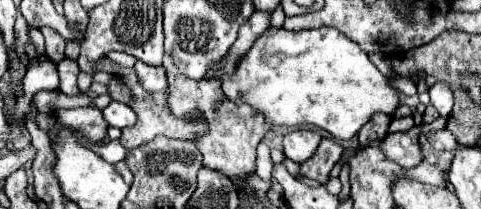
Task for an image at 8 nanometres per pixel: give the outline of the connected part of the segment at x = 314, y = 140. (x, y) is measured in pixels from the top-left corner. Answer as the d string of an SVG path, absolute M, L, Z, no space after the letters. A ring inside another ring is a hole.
M294 130L294 132L288 132L284 136L284 154L290 160L302 164L316 152L320 140L322 140L322 136L318 132L314 132L314 130Z

